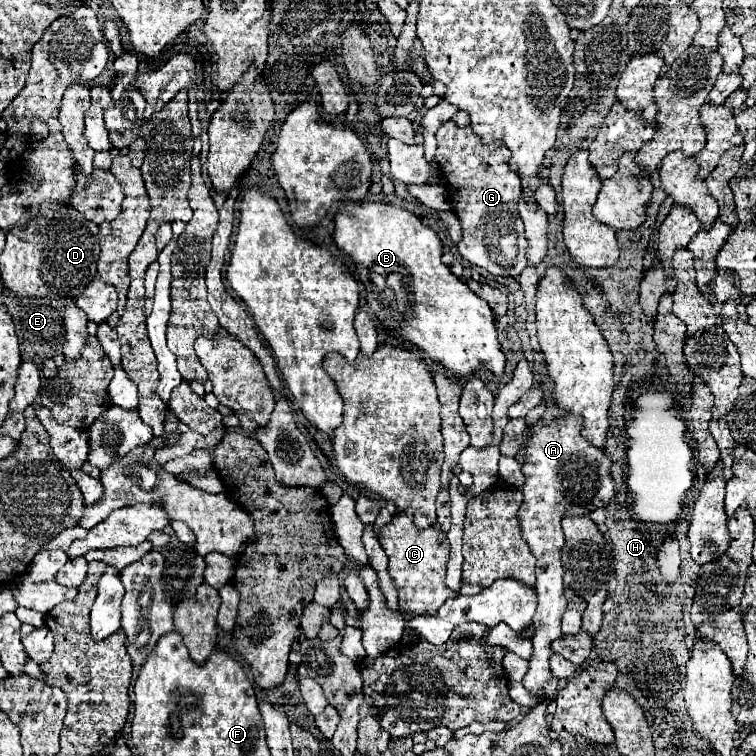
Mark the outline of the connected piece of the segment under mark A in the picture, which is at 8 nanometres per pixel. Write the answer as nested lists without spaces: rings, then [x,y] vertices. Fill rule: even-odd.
[[[564,414],[550,422],[536,422],[528,428],[526,456],[522,464],[524,472],[524,502],[518,510],[518,522],[522,530],[522,538],[526,540],[530,552],[536,556],[536,592],[538,592],[538,608],[534,614],[536,634],[534,654],[530,660],[530,668],[522,680],[524,688],[529,692],[539,692],[542,684],[552,678],[548,660],[550,660],[550,642],[556,640],[560,632],[560,620],[566,610],[564,598],[564,570],[560,562],[564,532],[560,520],[570,514],[590,514],[596,508],[608,506],[614,496],[614,480],[610,474],[612,460],[606,450],[596,448],[592,442],[582,436],[582,416],[580,414]]]

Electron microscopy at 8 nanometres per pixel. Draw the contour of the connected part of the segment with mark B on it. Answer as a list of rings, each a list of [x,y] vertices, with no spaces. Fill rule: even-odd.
[[[346,202],[336,214],[334,222],[334,240],[338,248],[356,262],[360,282],[366,286],[366,300],[370,310],[386,328],[390,328],[396,338],[412,342],[434,362],[446,366],[454,376],[468,376],[478,366],[484,366],[498,376],[504,372],[506,360],[496,338],[494,314],[488,302],[478,298],[464,282],[460,282],[450,272],[446,264],[440,262],[442,242],[432,228],[424,226],[412,212],[382,202]]]

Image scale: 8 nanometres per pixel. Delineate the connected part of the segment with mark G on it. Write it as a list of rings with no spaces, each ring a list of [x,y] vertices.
[[[452,120],[436,130],[436,140],[436,162],[446,180],[448,196],[452,196],[454,212],[462,222],[464,238],[458,244],[460,256],[494,276],[520,276],[526,268],[528,242],[524,238],[524,224],[516,212],[520,178],[508,168],[510,150],[502,142],[482,144],[470,126],[460,128]]]

